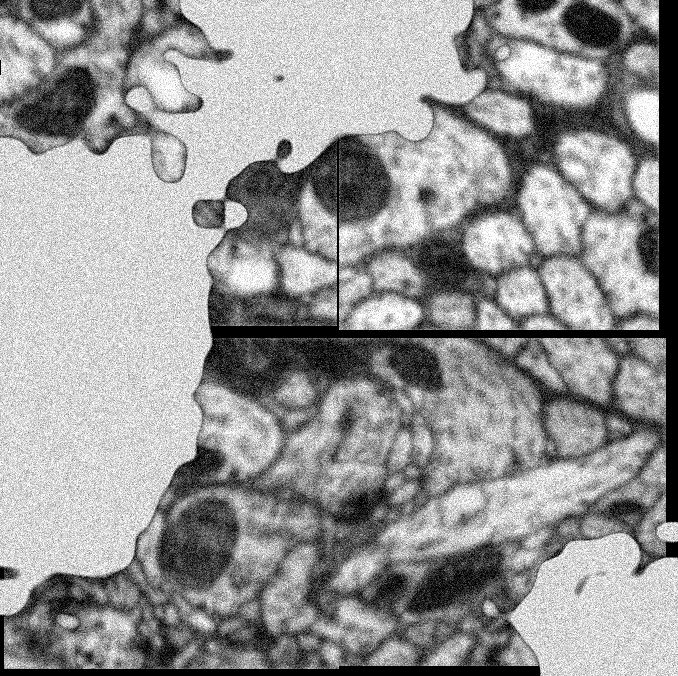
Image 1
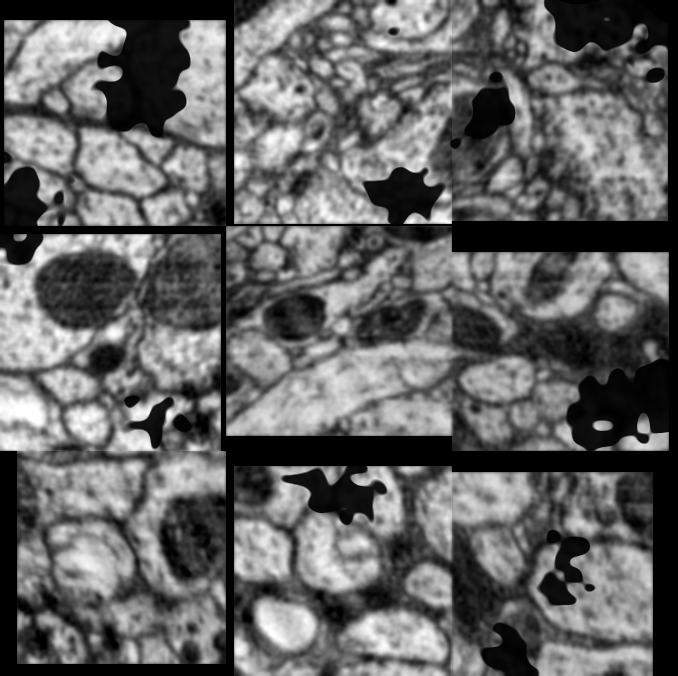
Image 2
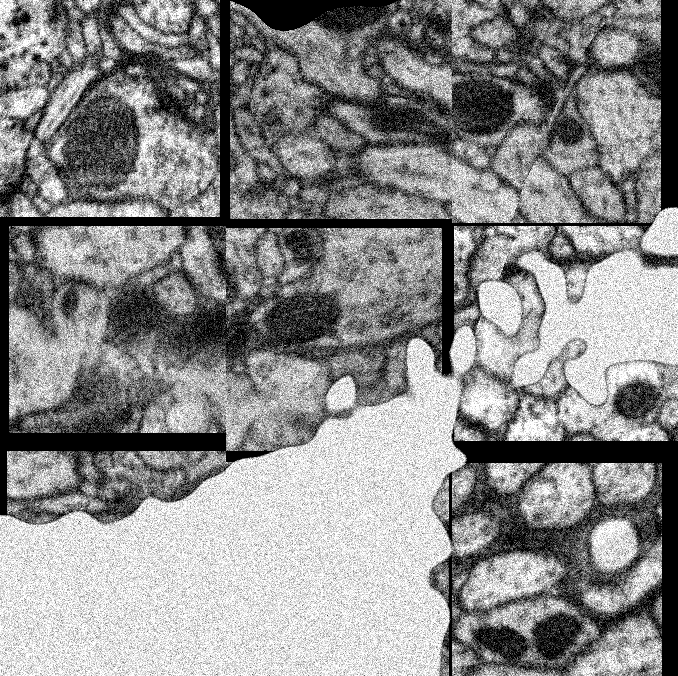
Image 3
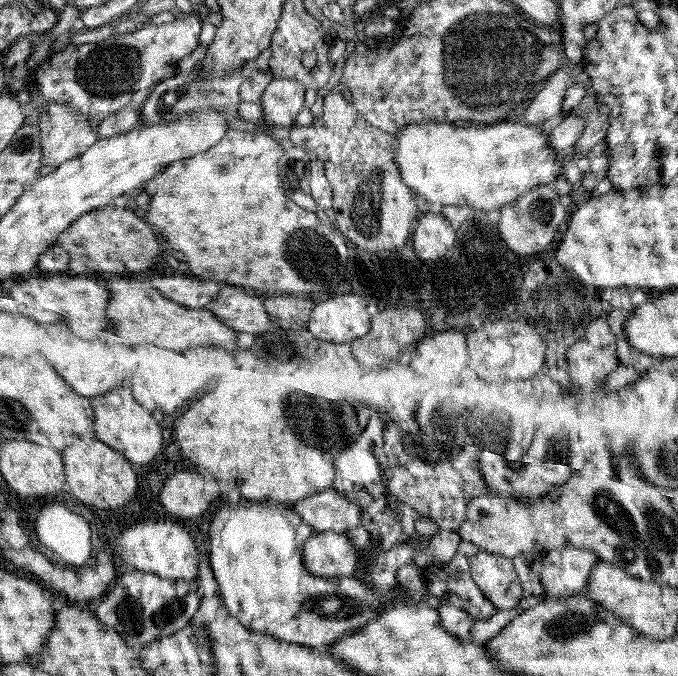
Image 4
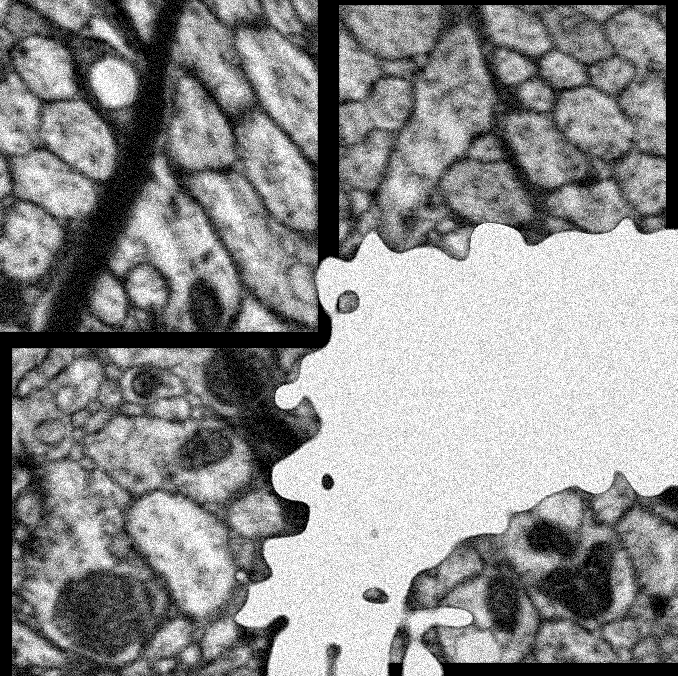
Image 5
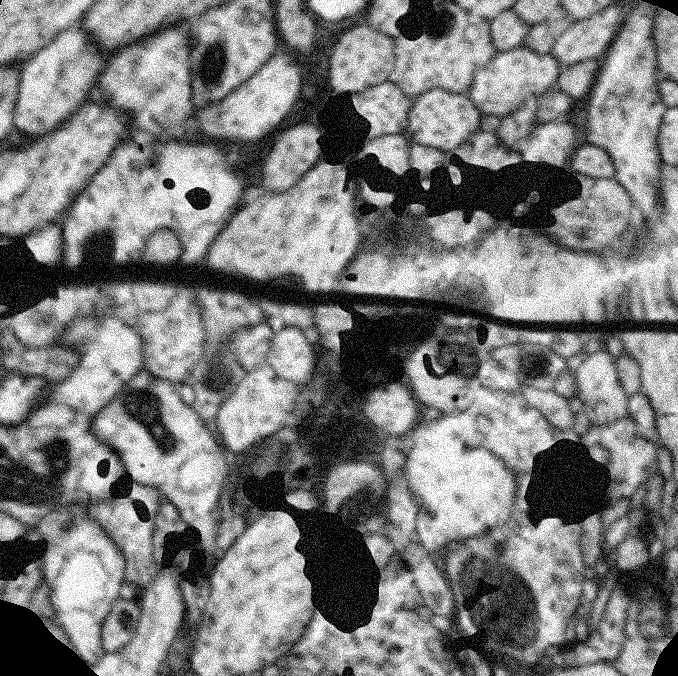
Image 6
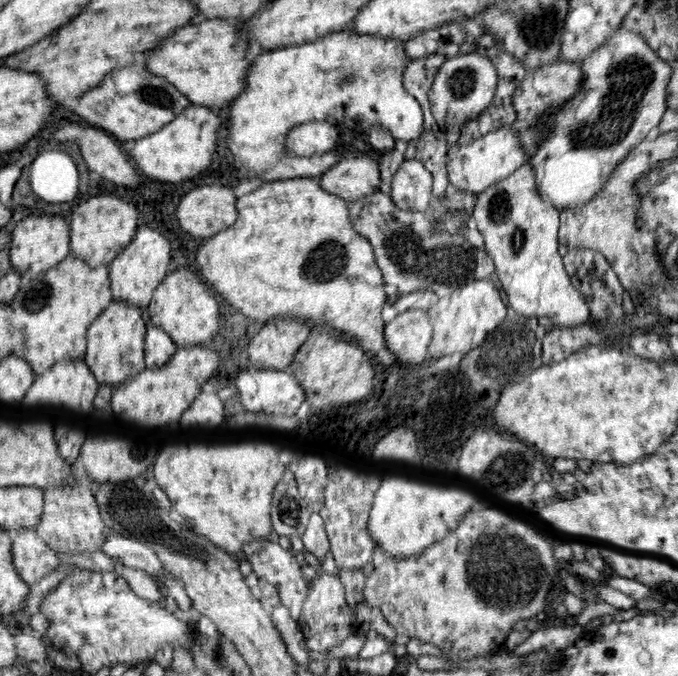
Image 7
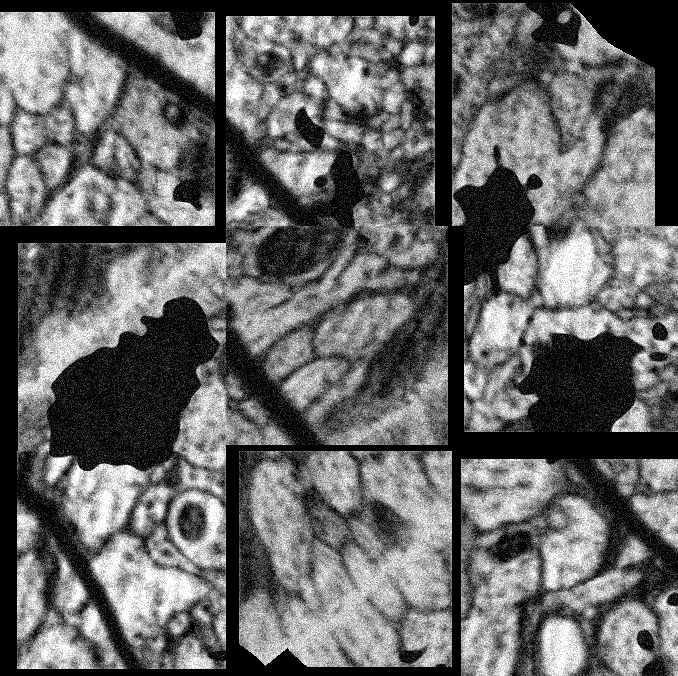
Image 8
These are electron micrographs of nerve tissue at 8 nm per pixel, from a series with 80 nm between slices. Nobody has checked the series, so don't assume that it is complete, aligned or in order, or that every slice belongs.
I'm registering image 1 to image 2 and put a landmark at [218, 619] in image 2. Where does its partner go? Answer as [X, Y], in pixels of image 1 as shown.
[48, 38]

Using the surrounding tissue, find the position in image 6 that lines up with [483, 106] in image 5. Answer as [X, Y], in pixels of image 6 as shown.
[601, 121]

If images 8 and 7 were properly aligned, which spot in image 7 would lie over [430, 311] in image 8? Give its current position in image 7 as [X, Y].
[367, 410]

